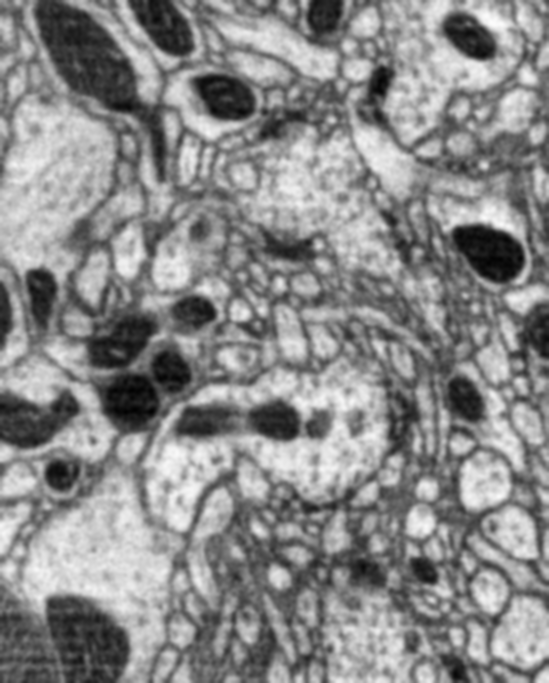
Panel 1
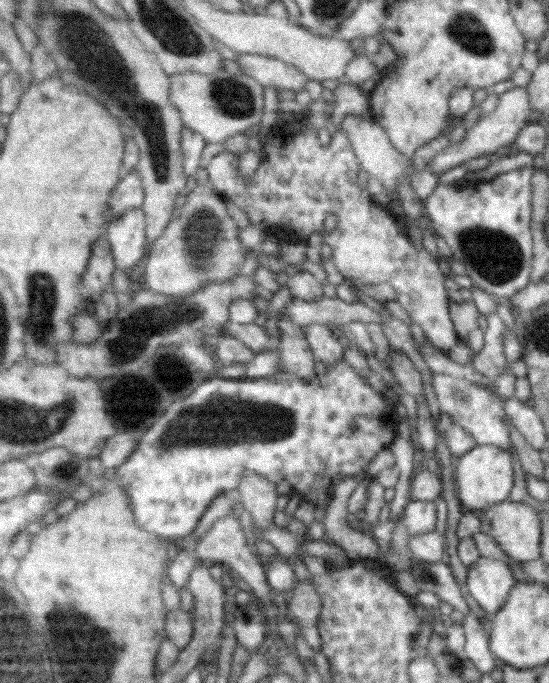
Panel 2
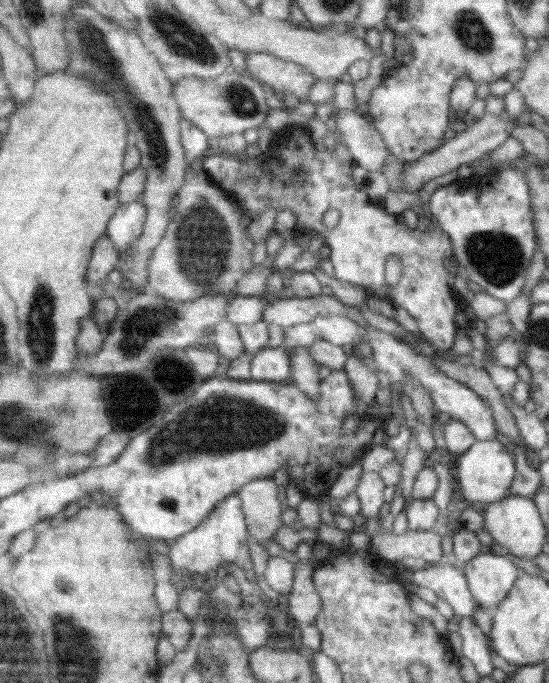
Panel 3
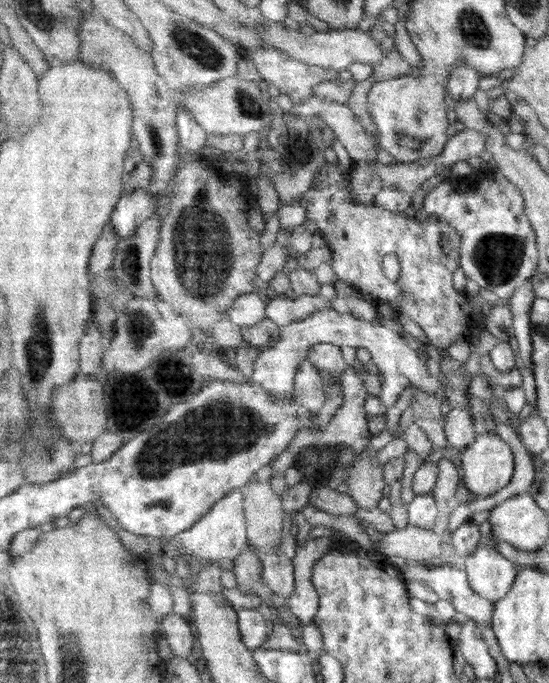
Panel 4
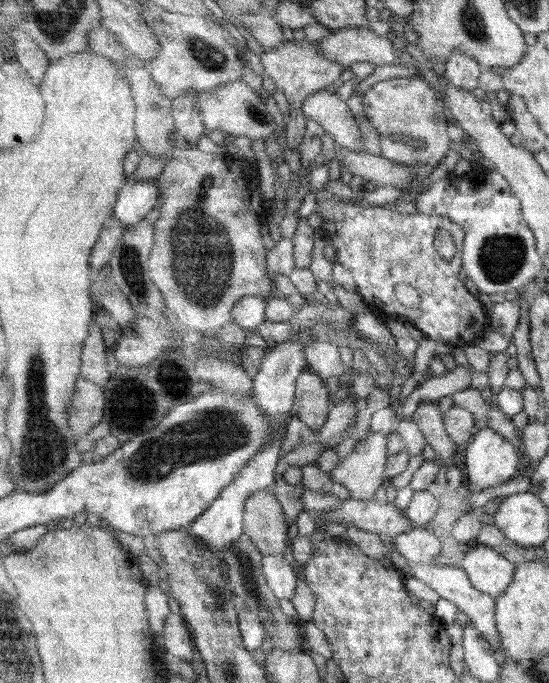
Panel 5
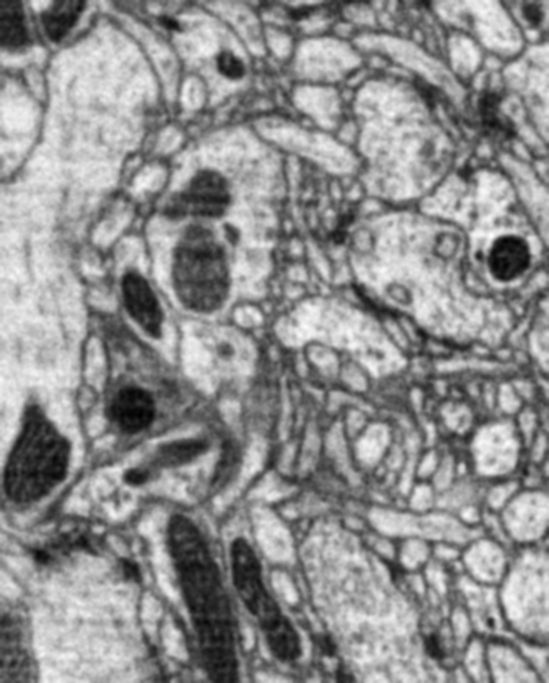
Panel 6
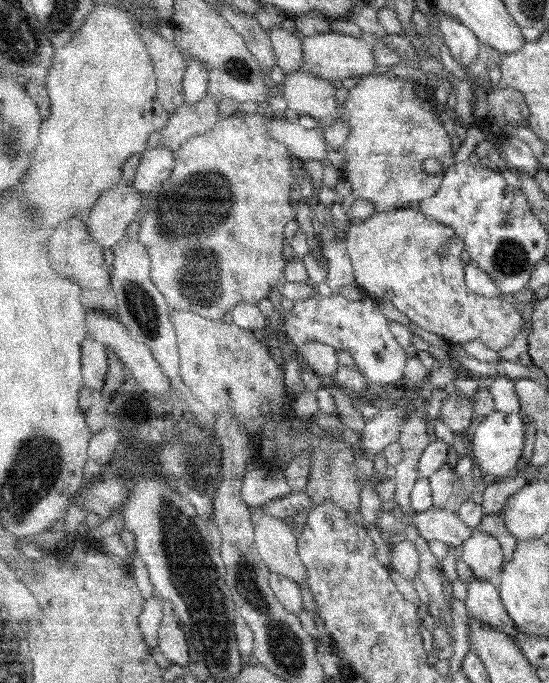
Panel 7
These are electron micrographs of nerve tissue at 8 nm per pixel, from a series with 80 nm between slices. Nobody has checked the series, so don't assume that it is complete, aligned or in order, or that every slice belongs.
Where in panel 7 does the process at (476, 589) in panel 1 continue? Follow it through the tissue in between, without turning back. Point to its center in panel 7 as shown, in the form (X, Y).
(482, 552)

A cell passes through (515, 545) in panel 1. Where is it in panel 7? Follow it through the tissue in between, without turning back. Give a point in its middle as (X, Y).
(529, 514)

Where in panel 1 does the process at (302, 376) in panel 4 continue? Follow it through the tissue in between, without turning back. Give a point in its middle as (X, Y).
(294, 346)

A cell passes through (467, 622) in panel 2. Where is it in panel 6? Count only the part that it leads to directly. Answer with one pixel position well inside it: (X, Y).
(475, 663)

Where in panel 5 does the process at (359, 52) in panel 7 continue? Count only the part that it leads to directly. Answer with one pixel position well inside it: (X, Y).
(299, 68)

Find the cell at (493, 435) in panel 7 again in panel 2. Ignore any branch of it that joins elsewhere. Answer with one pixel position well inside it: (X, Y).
(484, 478)

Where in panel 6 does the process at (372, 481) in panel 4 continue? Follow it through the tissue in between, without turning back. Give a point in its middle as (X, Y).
(370, 449)

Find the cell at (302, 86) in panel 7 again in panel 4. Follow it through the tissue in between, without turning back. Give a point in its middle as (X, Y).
(342, 120)

